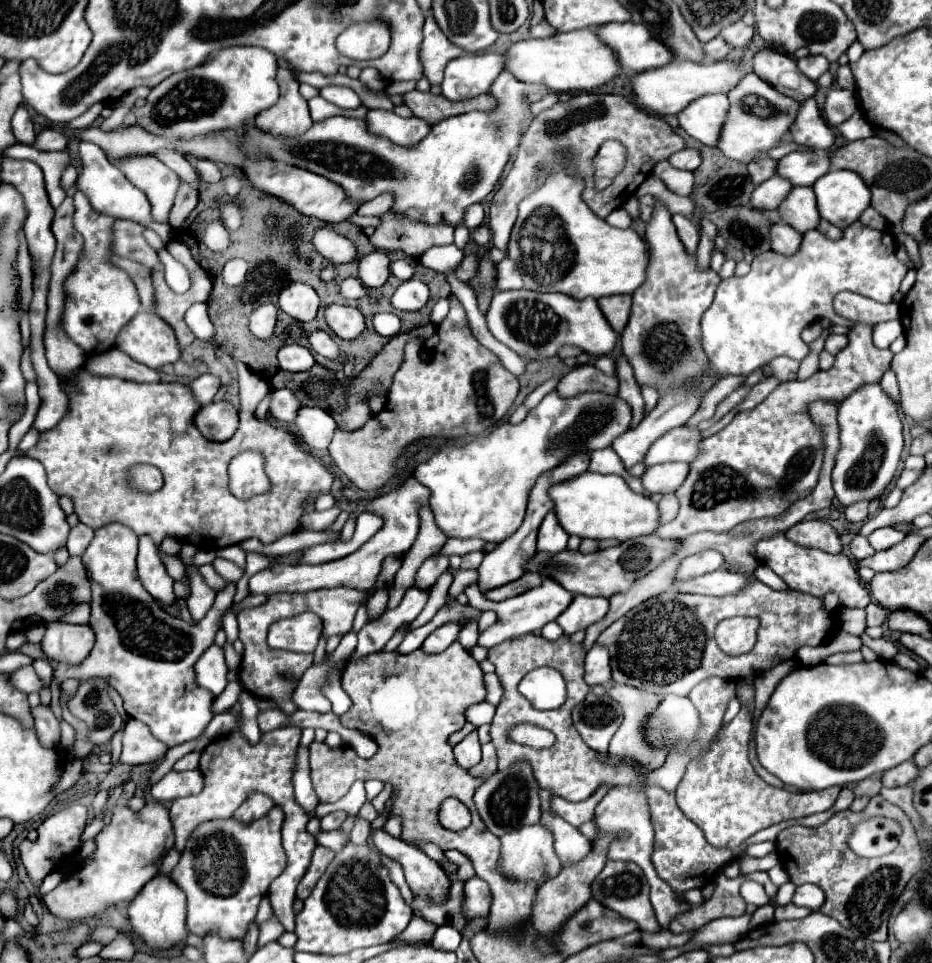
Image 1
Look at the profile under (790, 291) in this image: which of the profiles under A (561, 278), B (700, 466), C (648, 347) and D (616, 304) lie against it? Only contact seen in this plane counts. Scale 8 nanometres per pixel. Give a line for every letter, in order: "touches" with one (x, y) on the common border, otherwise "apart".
A: apart
B: touches (860, 295)
C: touches (699, 333)
D: apart

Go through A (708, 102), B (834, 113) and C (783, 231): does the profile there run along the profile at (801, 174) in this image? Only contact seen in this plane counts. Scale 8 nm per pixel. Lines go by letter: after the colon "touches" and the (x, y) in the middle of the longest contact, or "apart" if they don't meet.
A: apart
B: apart
C: apart

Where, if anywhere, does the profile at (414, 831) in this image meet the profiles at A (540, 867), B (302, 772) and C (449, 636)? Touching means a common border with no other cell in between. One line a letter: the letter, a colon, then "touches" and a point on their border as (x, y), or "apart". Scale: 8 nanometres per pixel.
A: touches (503, 873)
B: touches (310, 776)
C: touches (437, 653)

